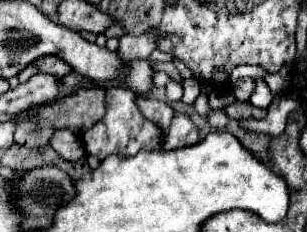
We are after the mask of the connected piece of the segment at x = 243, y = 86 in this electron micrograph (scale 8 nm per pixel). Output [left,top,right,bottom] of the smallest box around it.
[234,78,254,102]

